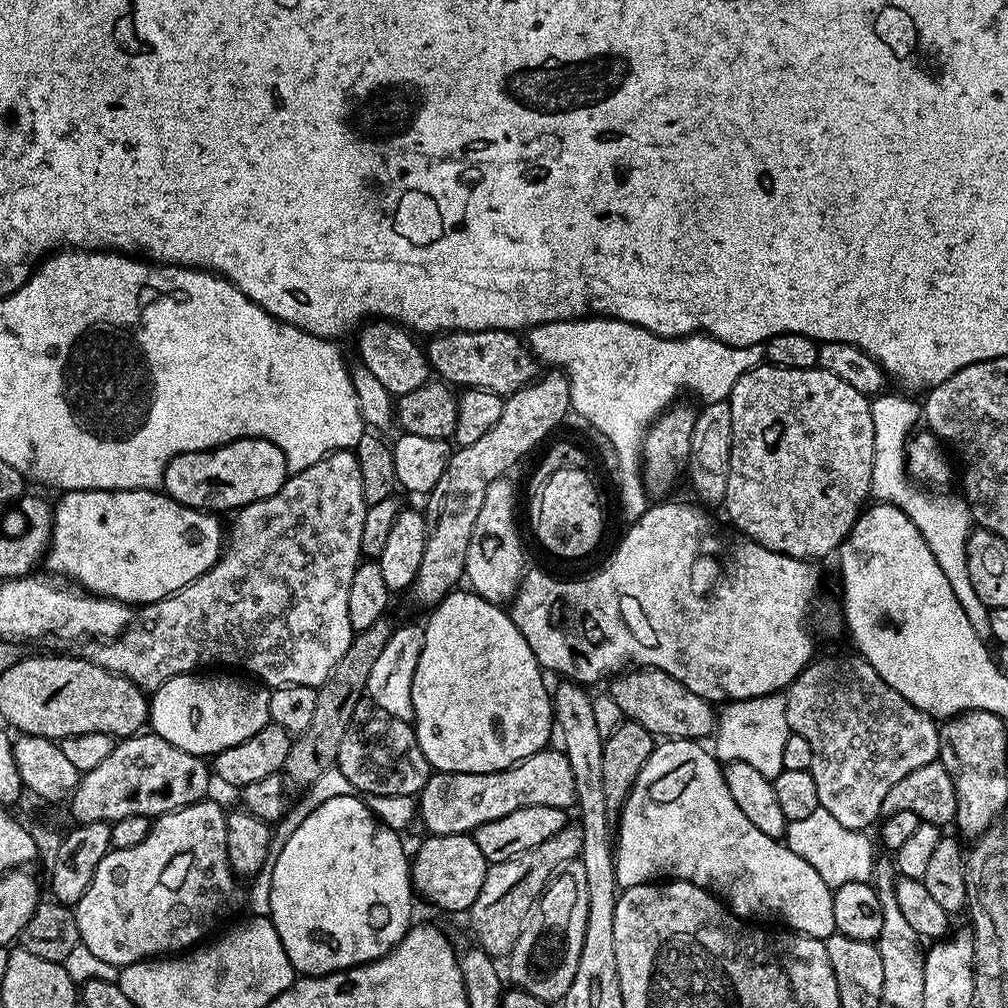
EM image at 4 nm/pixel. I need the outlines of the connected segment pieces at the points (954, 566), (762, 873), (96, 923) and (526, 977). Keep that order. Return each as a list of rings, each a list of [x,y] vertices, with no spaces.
[[[880,394],[871,401],[872,405],[872,417],[874,418],[874,466],[872,467],[872,491],[871,495],[875,497],[877,501],[885,504],[893,504],[898,510],[902,510],[906,514],[906,518],[910,518],[910,522],[914,522],[914,526],[918,526],[918,534],[922,534],[922,538],[926,538],[926,546],[930,546],[930,554],[934,554],[934,562],[938,562],[938,566],[942,566],[942,574],[946,574],[946,582],[950,582],[950,590],[954,590],[954,598],[958,598],[958,606],[962,606],[962,610],[966,610],[966,618],[970,618],[970,626],[974,626],[974,630],[979,636],[985,638],[990,637],[990,618],[988,617],[989,609],[982,602],[982,598],[978,598],[978,593],[974,591],[974,582],[970,582],[970,569],[966,567],[966,542],[968,541],[968,535],[972,533],[974,527],[974,521],[972,518],[972,510],[968,507],[967,500],[956,496],[940,496],[944,494],[933,494],[927,487],[921,486],[917,481],[913,480],[908,474],[908,461],[906,459],[908,455],[908,441],[913,435],[914,429],[921,423],[922,420],[922,408],[919,403],[916,404],[912,400],[907,400],[904,396],[888,396],[889,394]]]
[[[668,738],[653,747],[646,766],[642,766],[639,778],[634,781],[627,794],[628,812],[621,814],[620,824],[618,820],[618,835],[614,840],[617,885],[621,889],[625,889],[633,888],[639,884],[647,884],[657,878],[689,880],[692,884],[708,889],[713,896],[723,900],[732,909],[733,914],[738,917],[747,918],[752,922],[772,922],[768,920],[777,920],[780,923],[777,925],[783,926],[785,929],[801,932],[804,936],[813,936],[816,940],[827,940],[829,936],[836,932],[836,927],[834,926],[834,902],[832,901],[833,889],[829,888],[826,882],[822,882],[818,870],[814,870],[814,866],[810,866],[810,862],[798,858],[798,854],[790,851],[787,843],[781,842],[777,837],[762,834],[762,830],[758,830],[758,826],[754,826],[754,822],[750,822],[750,818],[746,818],[746,814],[742,814],[742,810],[738,810],[734,798],[730,798],[730,790],[724,781],[724,769],[721,761],[709,749],[708,753],[702,745],[703,743],[695,740]]]
[[[205,798],[199,800],[196,804],[191,804],[185,808],[179,808],[173,812],[167,812],[166,814],[155,817],[155,819],[151,821],[151,828],[147,832],[147,836],[140,844],[128,849],[112,848],[109,850],[102,858],[102,862],[98,862],[98,866],[94,870],[94,878],[90,882],[86,894],[82,894],[82,898],[74,906],[83,951],[88,951],[94,959],[101,960],[104,964],[123,966],[125,964],[133,964],[139,960],[160,958],[165,954],[180,954],[185,950],[191,949],[193,946],[199,945],[205,938],[211,937],[213,933],[221,927],[219,924],[222,923],[227,916],[234,915],[244,904],[244,892],[236,885],[236,883],[238,883],[238,877],[236,873],[232,871],[232,867],[228,861],[228,847],[226,846],[227,829],[228,817],[225,809],[220,809],[219,806],[212,801],[212,798]]]
[[[577,867],[576,872],[568,871],[561,871],[548,881],[522,934],[518,934],[518,942],[514,942],[506,957],[507,979],[512,979],[515,987],[526,990],[526,994],[549,1002],[563,1000],[566,990],[570,990],[570,982],[574,982],[578,958],[582,958],[582,938],[586,936],[586,910],[590,910],[590,898],[586,898],[586,870]]]

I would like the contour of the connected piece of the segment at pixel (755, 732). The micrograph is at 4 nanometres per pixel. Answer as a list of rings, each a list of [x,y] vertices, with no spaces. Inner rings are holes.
[[[773,694],[755,696],[749,700],[733,700],[725,708],[728,709],[724,713],[721,711],[718,716],[718,731],[714,736],[715,755],[724,762],[750,762],[750,766],[754,766],[754,770],[760,771],[767,780],[775,780],[776,775],[784,771],[782,754],[790,735],[784,696]]]

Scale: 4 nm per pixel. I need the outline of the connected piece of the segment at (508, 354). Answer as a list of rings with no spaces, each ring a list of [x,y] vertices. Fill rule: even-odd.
[[[491,328],[477,332],[441,332],[429,344],[426,344],[428,367],[436,372],[441,381],[457,389],[481,388],[499,396],[509,394],[526,387],[537,379],[538,361],[531,348],[515,331],[507,328]]]

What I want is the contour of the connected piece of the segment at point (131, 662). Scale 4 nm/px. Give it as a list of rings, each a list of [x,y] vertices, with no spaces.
[[[345,450],[343,452],[331,452],[329,456],[324,456],[322,462],[314,462],[314,466],[310,466],[306,470],[301,472],[294,472],[289,475],[288,479],[284,481],[284,484],[278,490],[278,494],[270,494],[270,498],[262,498],[258,502],[253,504],[248,504],[246,507],[239,509],[231,517],[232,520],[232,529],[227,529],[226,539],[222,544],[222,551],[218,562],[210,570],[206,570],[206,574],[202,574],[198,578],[194,578],[194,582],[190,582],[182,590],[178,590],[174,594],[170,594],[166,598],[162,598],[156,604],[149,604],[143,609],[144,612],[140,616],[140,621],[129,623],[128,627],[120,633],[119,636],[115,638],[96,638],[91,642],[85,643],[83,645],[84,652],[82,651],[83,659],[94,662],[98,666],[102,666],[106,670],[111,672],[117,672],[119,676],[125,676],[130,682],[134,682],[142,690],[155,690],[161,688],[166,681],[175,676],[186,676],[192,673],[195,673],[197,670],[208,670],[211,664],[221,664],[224,668],[241,668],[244,672],[249,672],[252,677],[255,678],[261,685],[267,686],[269,689],[273,688],[285,688],[286,686],[310,686],[311,688],[319,688],[320,685],[327,682],[328,677],[331,676],[334,666],[338,666],[338,658],[342,658],[342,654],[346,654],[346,650],[350,646],[350,642],[353,638],[352,627],[350,626],[350,609],[346,607],[346,601],[350,598],[350,581],[354,578],[354,570],[362,562],[362,557],[360,554],[360,547],[362,546],[362,522],[366,522],[366,510],[368,509],[368,504],[364,500],[364,495],[362,494],[362,470],[358,470],[358,458],[356,457],[355,451]]]

